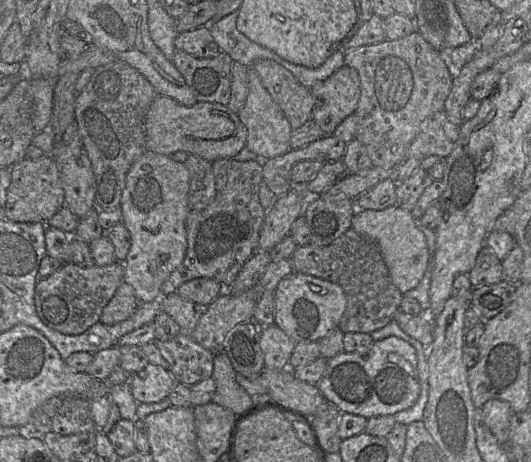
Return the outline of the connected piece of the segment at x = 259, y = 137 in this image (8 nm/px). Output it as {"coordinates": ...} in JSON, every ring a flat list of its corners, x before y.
{"coordinates":[[248,67,248,95,242,109,237,113,240,121,247,129,246,147,255,153,262,161,284,155,291,150,291,125,262,85,259,75,253,67]]}

